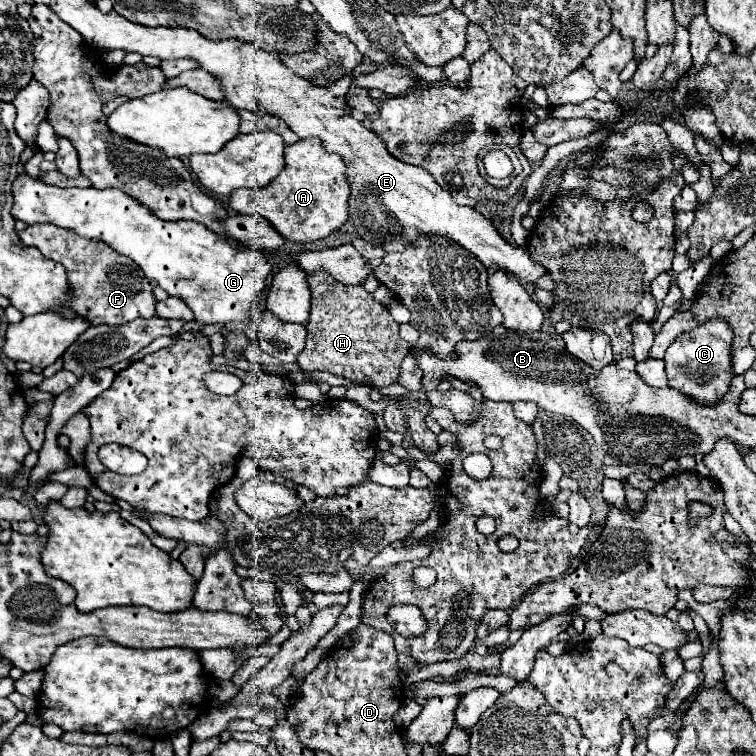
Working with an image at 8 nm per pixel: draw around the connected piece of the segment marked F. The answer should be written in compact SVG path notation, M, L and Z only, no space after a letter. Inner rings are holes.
M53 224L27 226L19 232L19 238L25 246L35 246L49 260L63 264L63 268L67 270L67 284L71 292L71 300L67 306L79 316L91 320L93 326L117 326L135 318L155 316L155 298L151 294L155 284L143 276L141 268L137 268L133 260L113 252L113 248L109 248L105 242L83 238L63 228L53 228Z

